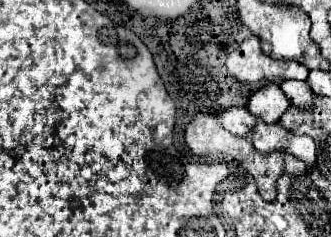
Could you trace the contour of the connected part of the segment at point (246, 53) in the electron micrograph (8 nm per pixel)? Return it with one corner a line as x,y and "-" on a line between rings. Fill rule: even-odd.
251,36
249,40
241,42
225,62
229,74
243,82
243,84
259,84
261,80
271,78
293,78
293,80
307,80
309,70
293,60
273,60
271,56
263,54
259,38

